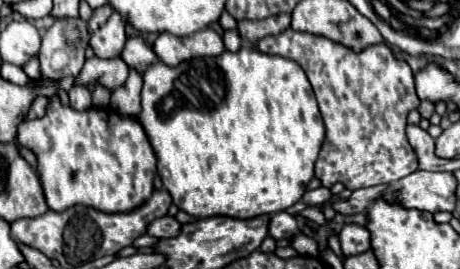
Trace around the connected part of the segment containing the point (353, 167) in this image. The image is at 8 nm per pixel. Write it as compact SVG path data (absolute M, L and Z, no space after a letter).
M287 29L279 35L259 39L255 49L297 61L315 91L327 129L315 163L315 177L323 187L331 189L335 183L343 183L355 191L379 183L389 185L419 169L417 155L405 137L407 113L419 107L413 73L405 61L395 57L389 45L381 43L355 55L321 35Z

